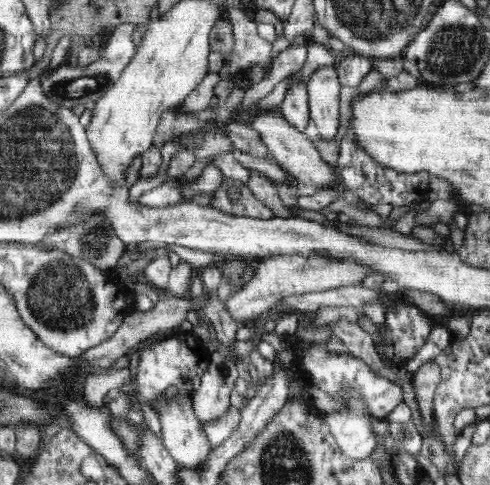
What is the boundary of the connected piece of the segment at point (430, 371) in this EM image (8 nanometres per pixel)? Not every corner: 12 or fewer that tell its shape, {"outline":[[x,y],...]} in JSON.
{"outline":[[426,365],[411,379],[421,421],[433,422],[440,367]]}

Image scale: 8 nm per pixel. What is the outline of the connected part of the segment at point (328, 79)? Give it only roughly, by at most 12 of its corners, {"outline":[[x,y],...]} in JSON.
{"outline":[[320,67],[307,84],[310,119],[332,142],[340,126],[339,77]]}

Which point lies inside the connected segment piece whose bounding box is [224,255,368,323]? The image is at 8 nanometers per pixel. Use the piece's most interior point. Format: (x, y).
(277, 277)

